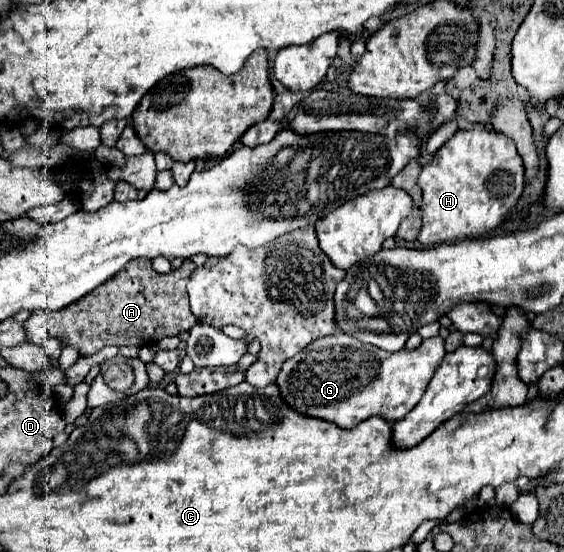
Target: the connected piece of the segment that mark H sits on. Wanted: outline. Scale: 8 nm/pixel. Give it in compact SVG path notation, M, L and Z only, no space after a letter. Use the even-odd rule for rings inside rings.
M475 125L473 129L459 129L433 155L433 161L427 163L419 175L419 187L423 191L423 227L419 233L419 241L423 245L439 245L459 239L477 239L499 227L523 193L523 173L523 161L511 139L483 125Z

